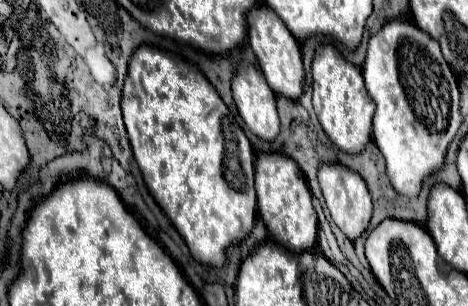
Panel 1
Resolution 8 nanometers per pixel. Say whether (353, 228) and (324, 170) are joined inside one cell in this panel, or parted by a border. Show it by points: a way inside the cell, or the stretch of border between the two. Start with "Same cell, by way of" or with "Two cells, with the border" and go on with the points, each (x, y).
Same cell, by way of (343, 198)

